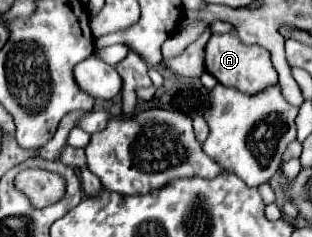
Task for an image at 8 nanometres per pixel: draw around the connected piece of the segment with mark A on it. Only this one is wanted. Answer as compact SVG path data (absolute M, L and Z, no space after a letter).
M213 34L205 46L205 68L223 86L237 88L243 94L259 94L277 84L277 70L271 64L271 56L261 46L243 44L237 34Z

